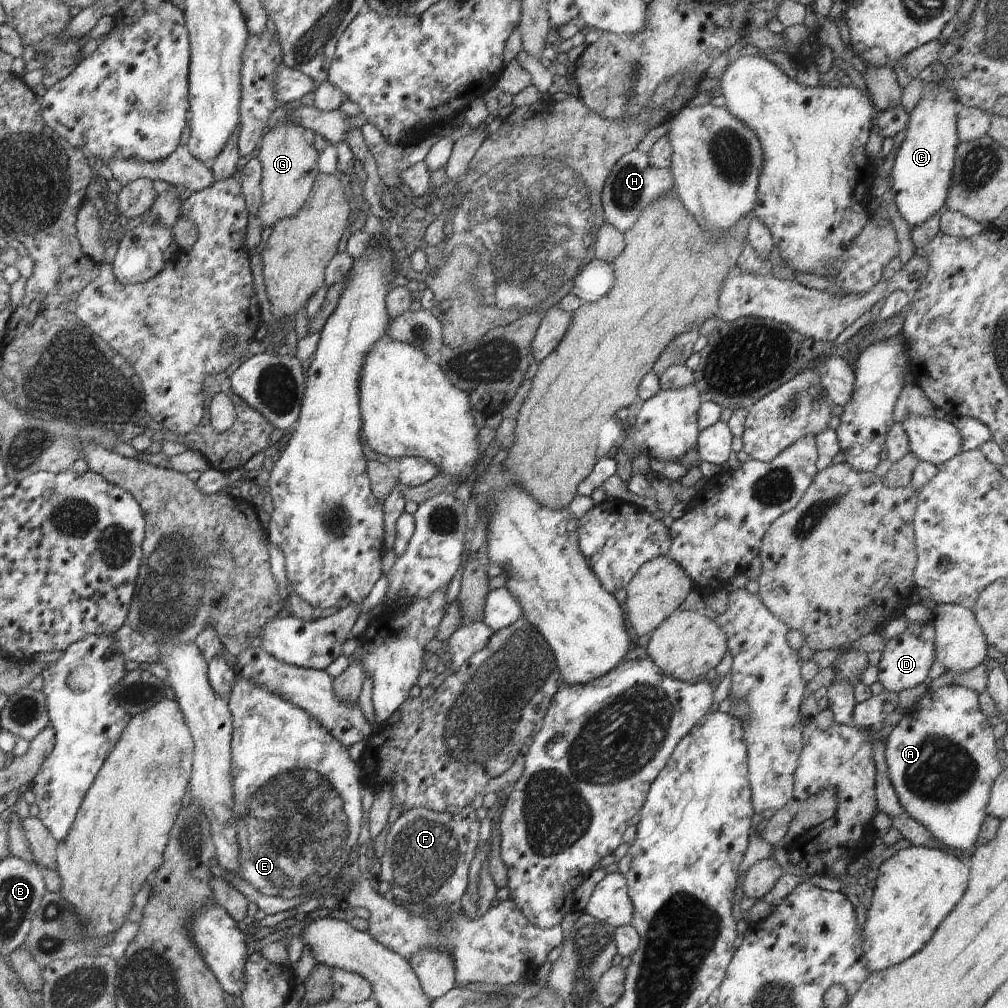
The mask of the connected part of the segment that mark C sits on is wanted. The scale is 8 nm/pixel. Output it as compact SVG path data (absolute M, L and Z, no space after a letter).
M933 80L932 84L926 87L925 93L918 101L916 108L909 114L909 123L907 124L906 138L901 143L896 154L891 172L891 192L894 195L896 208L900 216L906 220L912 227L920 226L922 223L932 218L936 213L945 208L946 199L951 187L953 168L956 160L956 147L959 145L957 135L957 112L960 104L955 98L955 92L949 84Z

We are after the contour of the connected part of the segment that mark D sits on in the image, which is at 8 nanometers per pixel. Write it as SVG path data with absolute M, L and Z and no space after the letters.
M931 622L923 625L910 623L904 633L887 640L877 666L879 681L886 690L895 693L902 692L906 688L914 688L928 678L928 672L935 658L935 630Z

